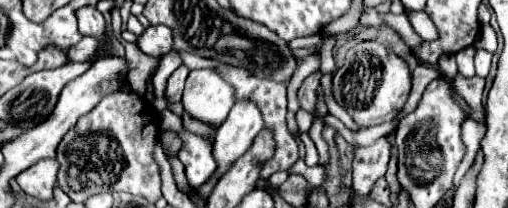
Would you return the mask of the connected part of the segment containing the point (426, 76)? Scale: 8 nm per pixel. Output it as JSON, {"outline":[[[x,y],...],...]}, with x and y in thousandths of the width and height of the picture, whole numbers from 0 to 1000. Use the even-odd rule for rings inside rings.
{"outline":[[[821,317],[817,346],[813,346],[813,413],[809,413],[809,452],[805,452],[805,471],[801,471],[801,500],[793,510],[793,538],[781,548],[778,567],[789,577],[797,563],[797,548],[805,548],[805,538],[821,510],[821,490],[829,481],[829,452],[833,452],[837,413],[841,413],[844,394],[852,394],[856,375],[864,375],[864,365],[868,365],[868,346],[864,346],[860,327]]]}

